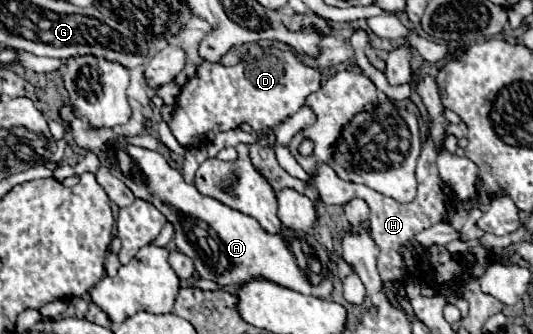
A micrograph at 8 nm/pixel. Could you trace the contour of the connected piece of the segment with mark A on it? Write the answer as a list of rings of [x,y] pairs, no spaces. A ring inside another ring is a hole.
[[[61,105],[59,117],[71,127],[71,135],[81,149],[93,151],[101,167],[109,169],[109,173],[117,179],[125,181],[135,197],[153,201],[153,205],[167,217],[167,221],[173,223],[175,245],[183,255],[193,259],[201,279],[211,279],[227,289],[235,289],[251,279],[267,279],[297,293],[321,299],[327,299],[333,291],[333,271],[329,269],[329,257],[313,235],[287,227],[279,233],[267,233],[253,217],[237,213],[235,209],[221,205],[221,201],[213,201],[211,197],[201,195],[195,185],[185,183],[181,173],[171,167],[159,151],[129,145],[125,137],[115,135],[113,129],[91,127],[85,117],[77,115],[75,107],[71,105]],[[295,241],[305,241],[311,247],[311,259],[317,261],[319,269],[311,267],[309,261],[307,269],[299,267],[297,257],[293,255]]]

